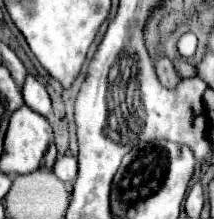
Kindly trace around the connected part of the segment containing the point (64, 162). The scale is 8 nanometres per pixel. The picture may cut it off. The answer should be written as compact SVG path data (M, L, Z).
M58 156L56 164L54 164L54 174L62 182L74 182L76 174L78 174L78 160L74 156Z

